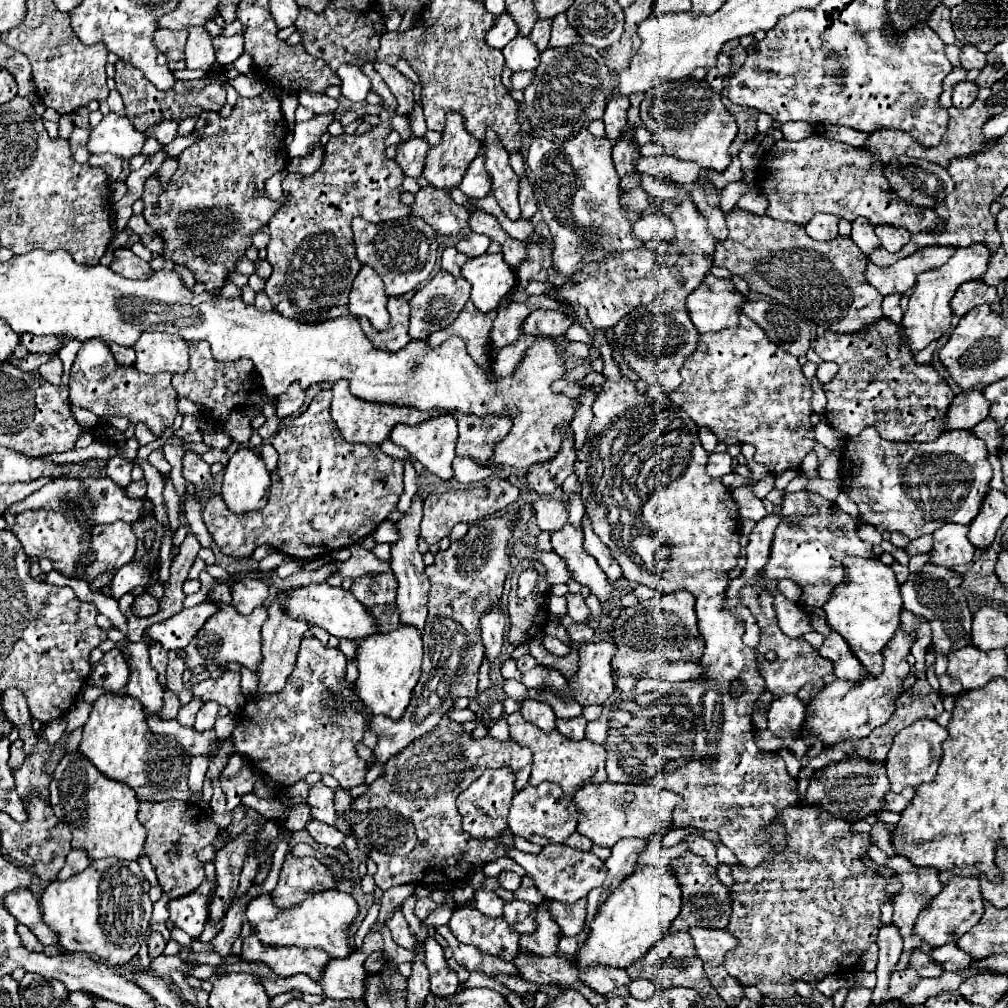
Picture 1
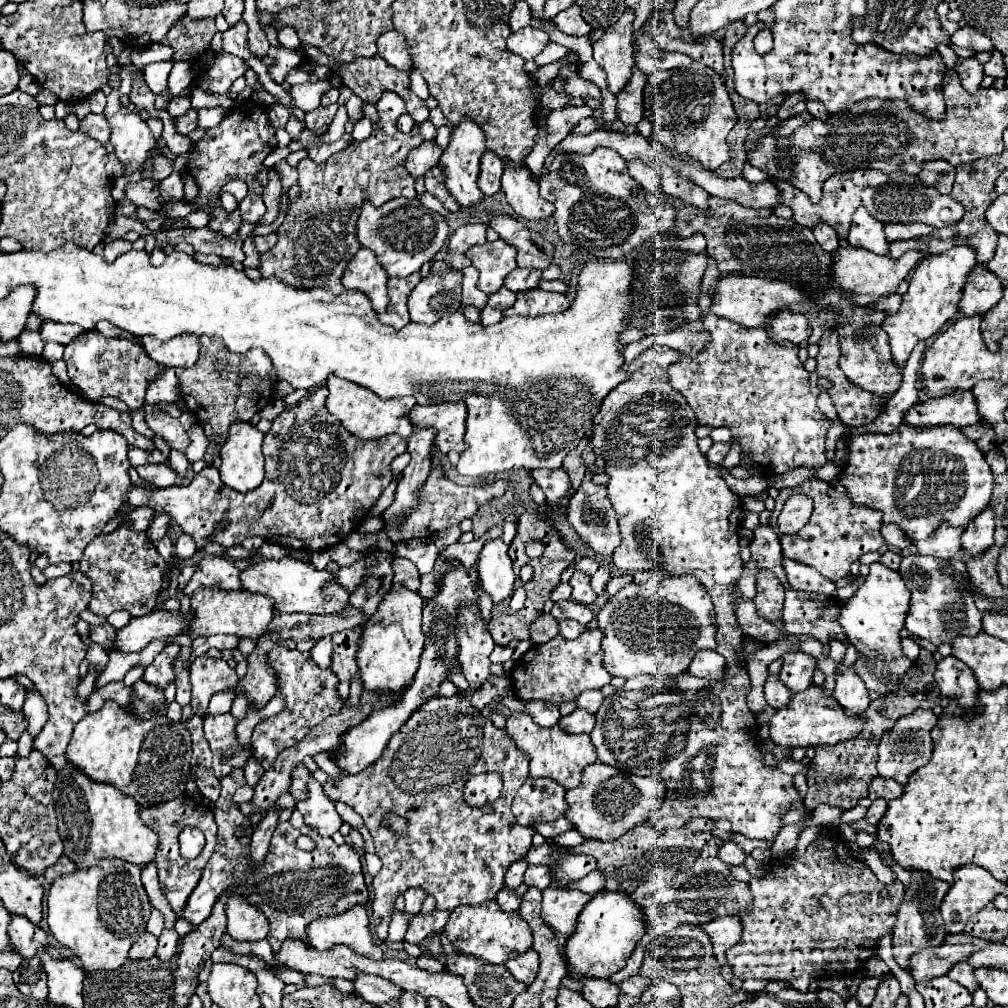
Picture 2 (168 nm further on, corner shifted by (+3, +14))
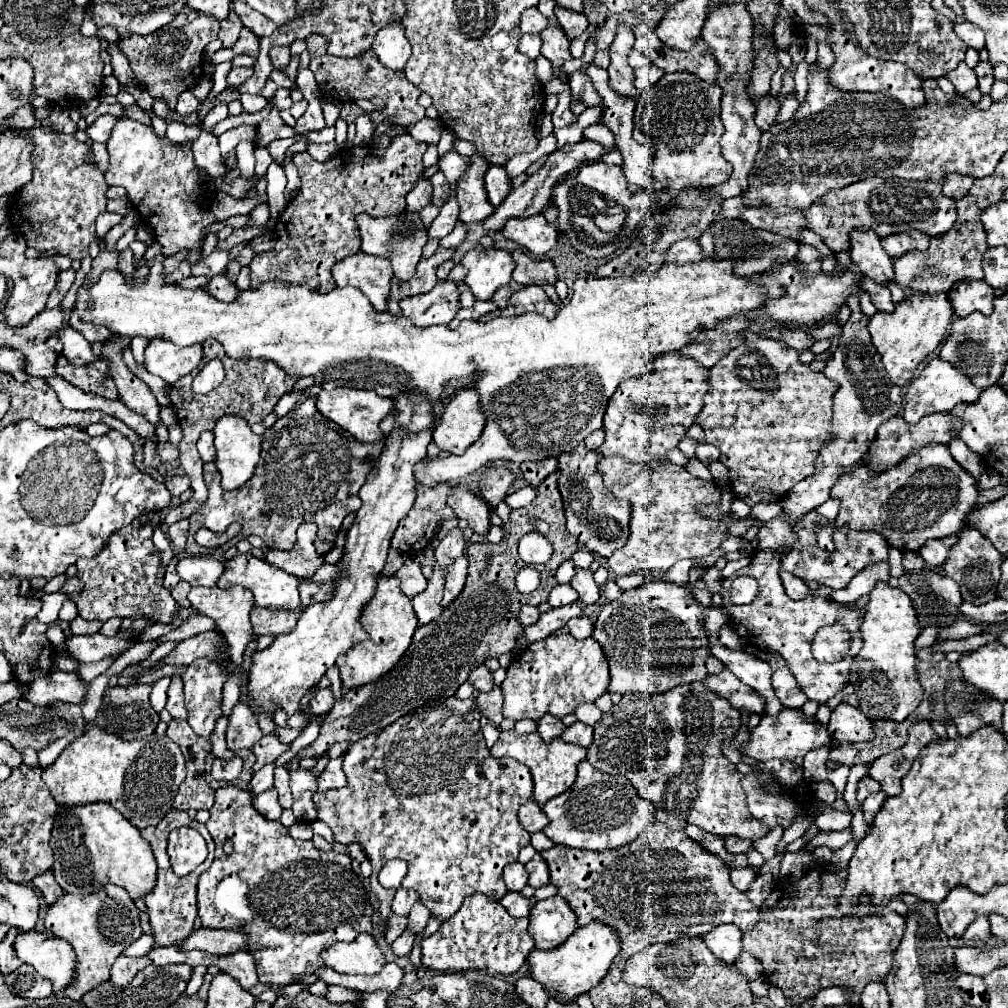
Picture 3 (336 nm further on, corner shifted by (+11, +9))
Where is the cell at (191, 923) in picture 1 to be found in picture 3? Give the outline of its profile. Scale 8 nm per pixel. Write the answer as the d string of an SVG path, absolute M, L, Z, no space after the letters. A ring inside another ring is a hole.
M233 785L223 787L215 795L215 803L209 809L211 817L205 823L217 849L215 861L201 875L197 889L197 907L203 927L209 929L233 929L247 935L247 949L255 959L257 977L261 983L271 985L279 995L283 987L293 985L303 975L313 975L323 967L321 951L337 941L353 941L361 933L373 935L373 907L367 891L355 871L351 869L351 857L343 853L323 853L313 847L311 841L299 841L289 835L289 829L281 821L265 819L251 803L251 793ZM223 843L233 843L233 853L223 853Z

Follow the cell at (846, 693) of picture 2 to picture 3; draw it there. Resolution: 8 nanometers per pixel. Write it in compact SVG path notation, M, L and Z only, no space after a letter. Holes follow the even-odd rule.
M847 703L833 709L827 729L839 743L861 743L875 737L873 725L867 721L867 717L857 707Z

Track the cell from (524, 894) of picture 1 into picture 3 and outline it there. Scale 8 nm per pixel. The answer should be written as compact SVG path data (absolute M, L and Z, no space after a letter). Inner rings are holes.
M537 853L527 865L527 873L529 873L529 885L531 887L543 887L549 883L549 869L547 869L547 861Z

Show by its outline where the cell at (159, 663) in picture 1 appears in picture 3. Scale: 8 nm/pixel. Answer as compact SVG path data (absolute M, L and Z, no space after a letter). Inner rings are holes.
M163 677L159 681L153 683L153 691L151 691L151 707L161 713L165 709L165 703L167 703L167 687L169 687L169 677Z

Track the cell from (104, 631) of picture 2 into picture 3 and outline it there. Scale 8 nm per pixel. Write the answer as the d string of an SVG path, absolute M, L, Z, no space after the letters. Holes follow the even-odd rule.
M75 617L71 623L69 623L69 629L73 635L93 635L101 629L101 621L85 621L83 617Z

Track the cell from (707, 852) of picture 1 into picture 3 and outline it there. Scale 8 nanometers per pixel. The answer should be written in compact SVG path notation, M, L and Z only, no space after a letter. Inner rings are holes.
M745 867L745 869L733 869L731 871L731 883L733 883L733 887L737 891L743 891L743 893L751 887L755 877L757 877L757 873L753 869L749 869L749 867Z

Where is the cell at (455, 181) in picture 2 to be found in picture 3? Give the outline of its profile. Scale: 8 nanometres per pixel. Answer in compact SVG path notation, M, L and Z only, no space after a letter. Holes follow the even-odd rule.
M481 155L471 157L471 167L459 179L457 185L457 201L459 201L459 219L465 223L479 223L485 221L495 213L493 205L487 199L485 191L485 173L489 169L489 163Z

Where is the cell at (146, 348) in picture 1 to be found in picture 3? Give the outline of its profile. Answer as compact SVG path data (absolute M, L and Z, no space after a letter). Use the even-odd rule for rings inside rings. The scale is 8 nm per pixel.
M153 339L145 351L143 365L151 375L159 375L171 385L181 377L189 375L193 369L197 369L201 359L203 359L201 343L177 347L167 339Z

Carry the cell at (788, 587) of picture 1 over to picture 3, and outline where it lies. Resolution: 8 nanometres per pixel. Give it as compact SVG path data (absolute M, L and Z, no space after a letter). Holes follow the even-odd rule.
M781 571L779 577L781 577L781 583L783 583L783 587L785 587L785 591L791 599L803 599L803 597L811 595L811 589L801 579L797 579L795 575L789 575L789 573Z

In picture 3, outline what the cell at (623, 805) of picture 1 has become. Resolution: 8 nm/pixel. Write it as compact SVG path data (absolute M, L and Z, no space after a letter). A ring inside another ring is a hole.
M587 759L579 763L577 781L565 793L547 801L543 811L549 817L549 825L543 833L553 839L553 843L589 851L617 849L631 843L647 829L647 825L653 823L655 815L653 805L645 803L645 799L637 795L637 789L623 775L597 771Z

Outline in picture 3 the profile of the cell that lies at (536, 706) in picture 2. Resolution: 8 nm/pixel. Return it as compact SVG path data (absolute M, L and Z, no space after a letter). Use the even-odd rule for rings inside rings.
M545 715L539 723L539 735L541 735L541 739L543 741L553 741L555 737L561 737L561 733L565 731L565 725L563 725L563 721L559 719L559 717L553 717L553 715Z

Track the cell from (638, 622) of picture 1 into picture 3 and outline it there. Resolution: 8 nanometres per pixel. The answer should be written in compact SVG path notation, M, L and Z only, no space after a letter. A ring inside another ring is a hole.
M645 581L641 587L623 591L623 595L611 603L607 603L597 621L595 631L591 635L601 647L609 661L611 669L611 685L609 693L619 695L663 695L679 685L703 681L707 675L705 661L709 657L709 643L705 633L705 619L701 605L693 597L693 593L685 587L679 587L671 581Z

